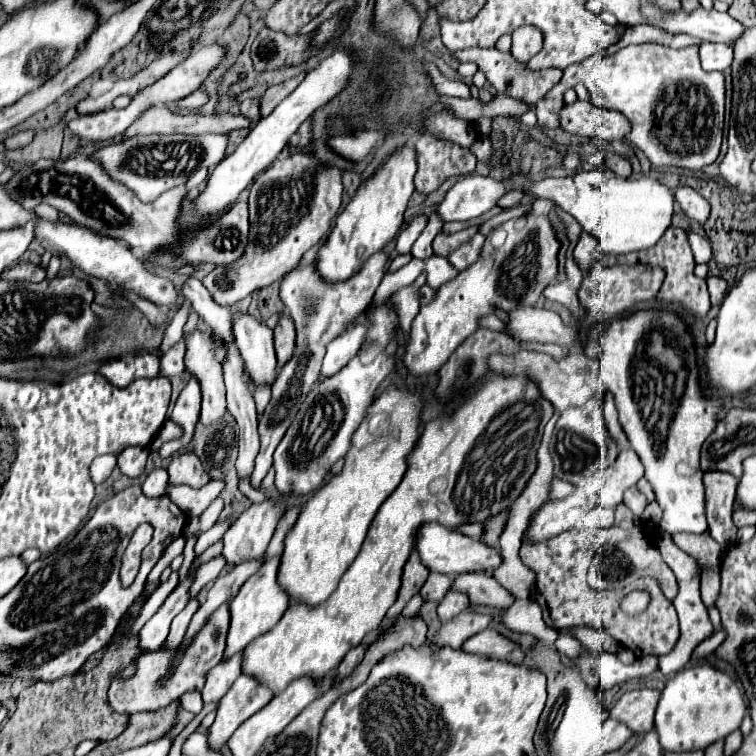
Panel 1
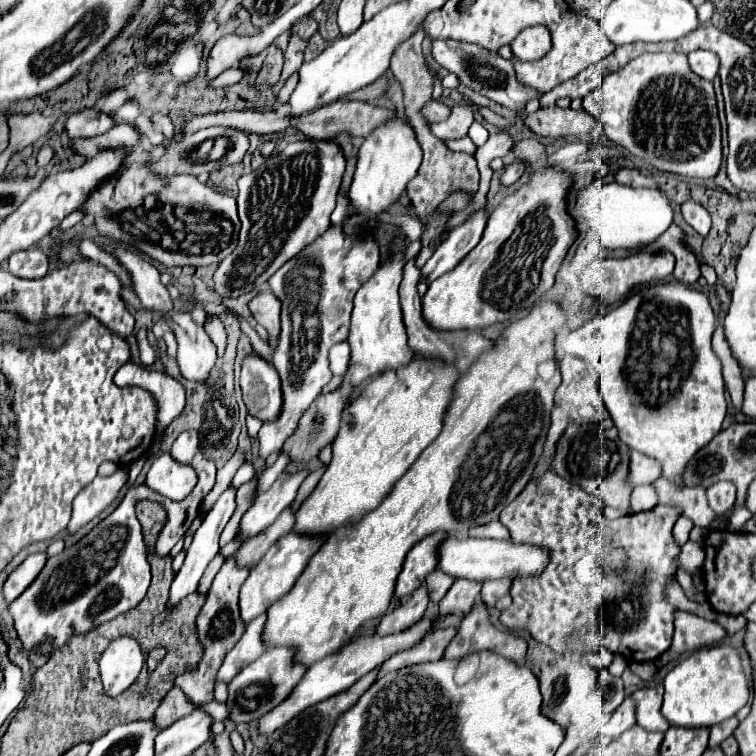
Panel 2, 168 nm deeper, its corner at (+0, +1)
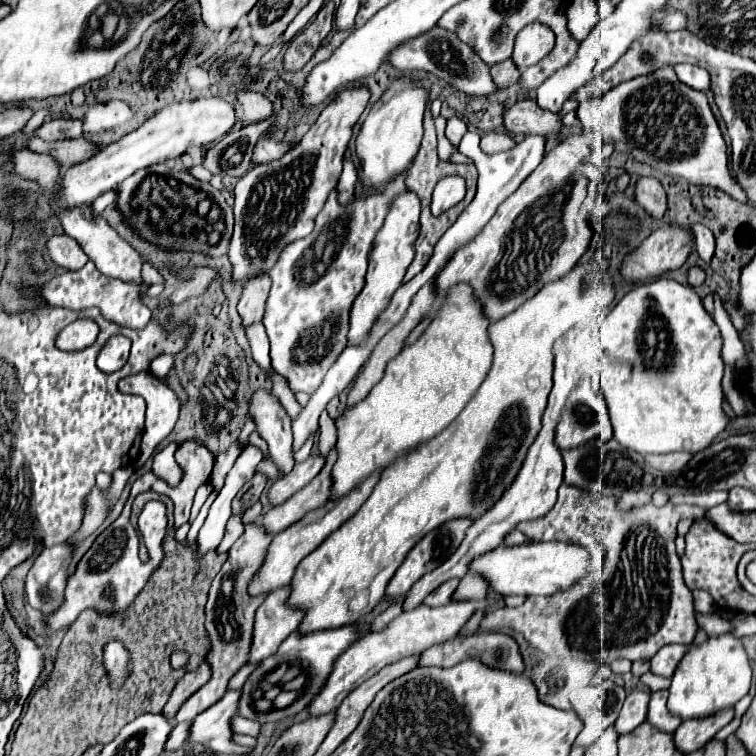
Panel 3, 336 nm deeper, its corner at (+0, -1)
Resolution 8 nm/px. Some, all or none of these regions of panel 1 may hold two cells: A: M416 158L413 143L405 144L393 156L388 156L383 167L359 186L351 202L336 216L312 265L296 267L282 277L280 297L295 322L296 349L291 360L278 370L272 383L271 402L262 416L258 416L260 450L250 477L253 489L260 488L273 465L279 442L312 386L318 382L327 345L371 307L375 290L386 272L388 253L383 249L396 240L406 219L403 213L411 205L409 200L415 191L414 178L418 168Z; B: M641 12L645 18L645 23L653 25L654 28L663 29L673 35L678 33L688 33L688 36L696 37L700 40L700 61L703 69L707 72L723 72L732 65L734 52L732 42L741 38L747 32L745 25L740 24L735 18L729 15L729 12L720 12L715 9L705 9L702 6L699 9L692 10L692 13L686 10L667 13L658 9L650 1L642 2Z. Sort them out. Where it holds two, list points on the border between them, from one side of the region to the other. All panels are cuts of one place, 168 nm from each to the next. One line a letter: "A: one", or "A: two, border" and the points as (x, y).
A: two, border (382, 250), (375, 252), (356, 273), (344, 281), (330, 283), (324, 280), (313, 265)
B: two, border (700, 42), (727, 43), (731, 46)

